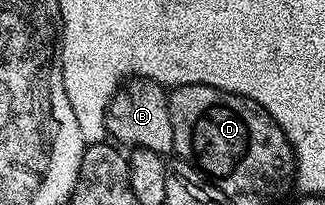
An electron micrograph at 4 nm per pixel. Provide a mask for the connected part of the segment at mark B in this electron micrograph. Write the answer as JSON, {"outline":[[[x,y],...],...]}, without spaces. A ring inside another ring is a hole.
{"outline":[[[144,76],[125,79],[116,89],[104,111],[104,126],[113,141],[121,145],[132,144],[133,149],[145,148],[161,154],[171,153],[174,149],[174,126],[170,126],[168,92],[165,85],[147,80]]]}

